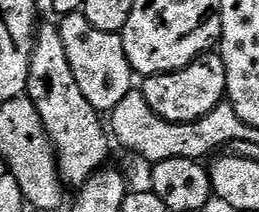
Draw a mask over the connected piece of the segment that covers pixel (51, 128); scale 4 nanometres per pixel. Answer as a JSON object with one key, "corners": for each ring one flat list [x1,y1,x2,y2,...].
{"corners":[[57,23,45,24,37,29,34,38,26,92,44,122,44,130,58,157,59,176,67,185,81,186,107,163,112,140,103,117,80,94,76,78,72,78,72,66,68,66,68,54,64,54,64,40,60,38]]}

